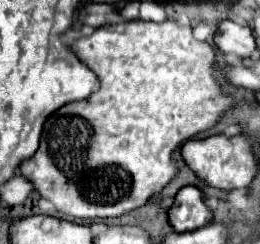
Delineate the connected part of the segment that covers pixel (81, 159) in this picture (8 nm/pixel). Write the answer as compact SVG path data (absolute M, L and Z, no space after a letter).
M132 20L132 22L122 22L122 24L108 24L102 28L96 28L90 36L80 38L72 44L72 50L76 52L76 56L98 76L100 86L98 90L80 102L72 102L66 104L64 108L56 110L44 124L44 132L42 132L42 140L40 140L40 148L36 152L36 156L32 156L32 160L20 164L20 174L26 176L28 180L32 180L36 192L50 200L60 212L70 214L74 218L110 218L110 216L122 216L126 212L132 212L134 208L144 206L154 194L158 194L176 174L178 174L178 166L172 158L174 150L178 146L182 146L186 140L194 138L200 132L206 132L210 128L214 128L220 118L236 104L236 96L228 94L222 90L218 78L216 78L216 52L208 42L200 42L194 38L192 28L190 26L178 26L174 20L166 20L166 22L144 22L144 20Z

